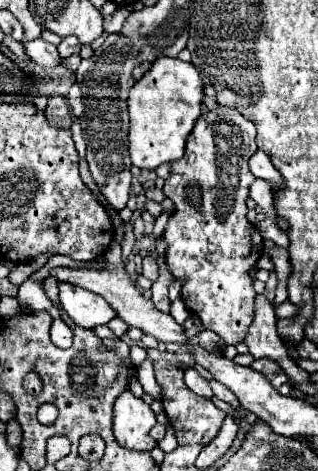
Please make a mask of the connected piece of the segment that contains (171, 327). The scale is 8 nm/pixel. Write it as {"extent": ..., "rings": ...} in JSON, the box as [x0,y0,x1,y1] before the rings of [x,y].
{"extent":[50,239,188,345],"rings":[[[114,239],[110,243],[110,249],[106,251],[106,267],[104,269],[70,269],[70,267],[54,267],[50,269],[50,275],[60,279],[62,283],[70,283],[70,285],[78,285],[82,289],[94,291],[96,295],[104,297],[112,309],[118,313],[118,317],[122,321],[126,321],[130,327],[138,327],[144,333],[156,337],[158,341],[164,343],[180,343],[180,345],[188,345],[188,339],[184,335],[184,327],[178,325],[170,313],[160,313],[150,299],[144,299],[142,293],[136,289],[136,283],[130,279],[130,275],[126,273],[124,261],[122,261],[122,251],[120,251],[120,243]]]}

